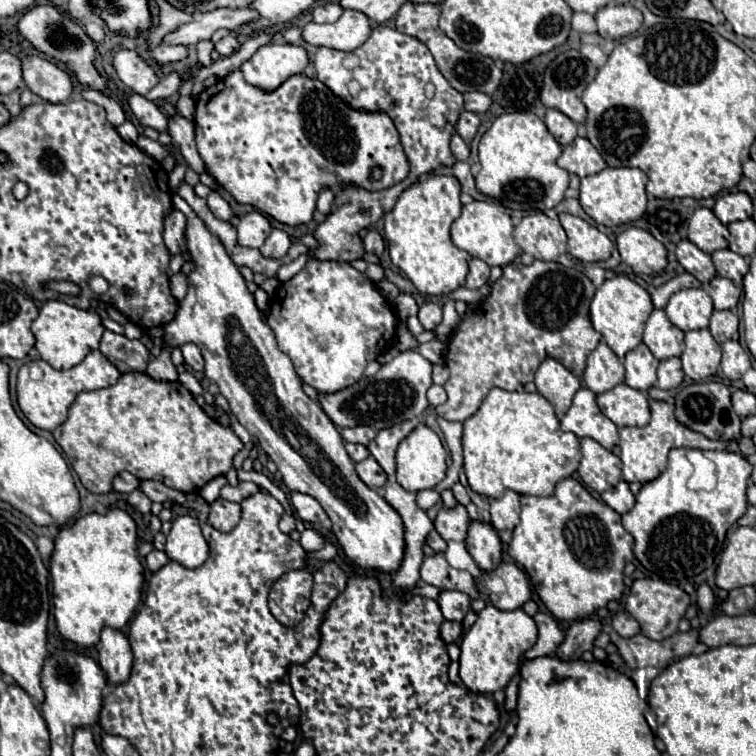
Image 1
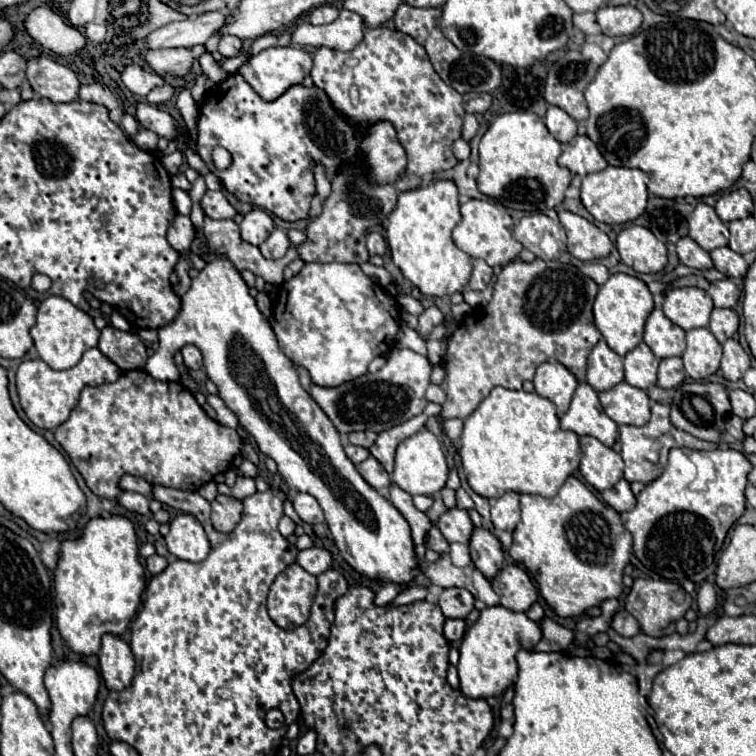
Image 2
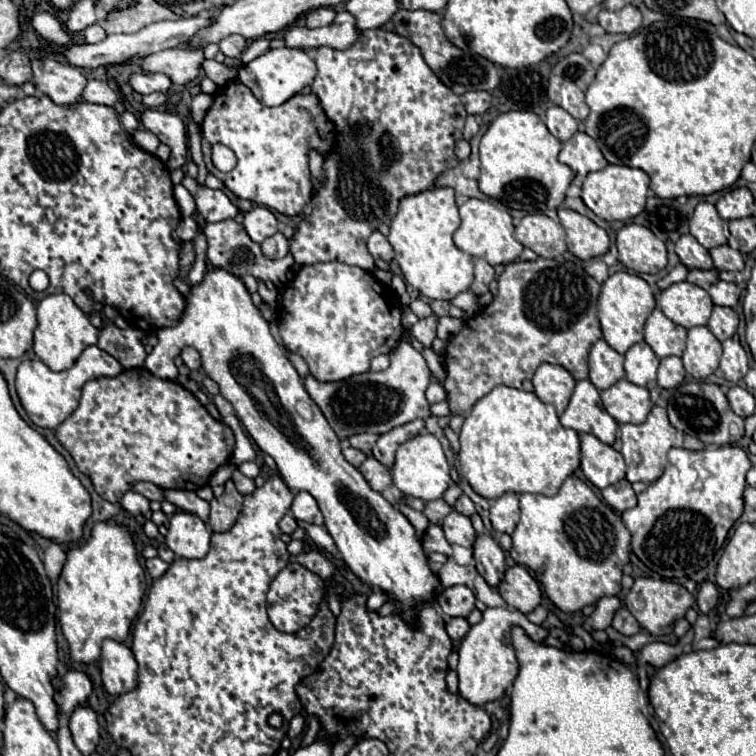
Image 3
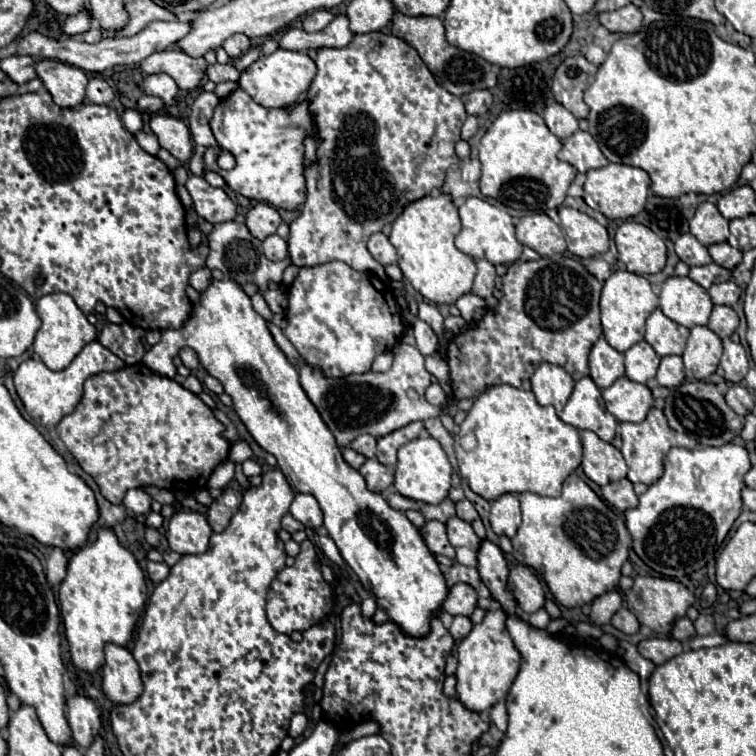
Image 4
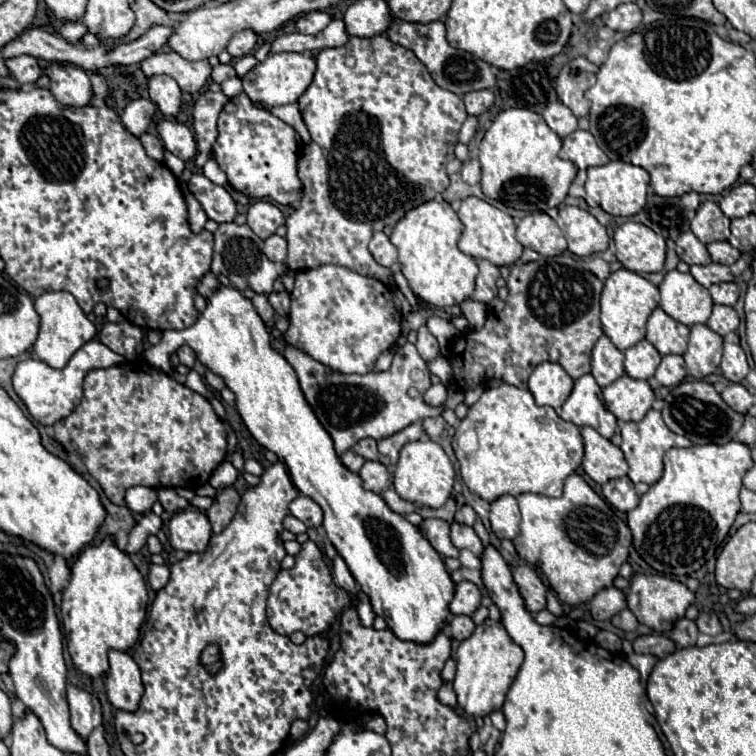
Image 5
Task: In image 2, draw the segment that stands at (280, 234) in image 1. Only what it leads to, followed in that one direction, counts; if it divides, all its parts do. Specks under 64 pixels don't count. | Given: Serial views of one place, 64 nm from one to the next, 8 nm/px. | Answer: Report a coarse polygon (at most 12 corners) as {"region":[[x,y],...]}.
{"region":[[274,230],[260,246],[264,258],[282,258],[290,248],[284,230]]}

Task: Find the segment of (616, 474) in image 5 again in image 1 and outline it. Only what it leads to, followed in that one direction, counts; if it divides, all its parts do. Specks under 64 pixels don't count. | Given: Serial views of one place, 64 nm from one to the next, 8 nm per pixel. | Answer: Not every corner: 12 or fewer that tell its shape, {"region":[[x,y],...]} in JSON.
{"region":[[582,438],[578,474],[604,492],[620,482],[622,464],[592,438]]}

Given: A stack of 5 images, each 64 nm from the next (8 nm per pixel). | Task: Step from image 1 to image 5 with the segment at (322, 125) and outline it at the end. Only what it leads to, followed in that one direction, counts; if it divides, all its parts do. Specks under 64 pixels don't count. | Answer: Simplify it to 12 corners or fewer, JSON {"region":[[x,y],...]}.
{"region":[[246,94],[224,106],[212,150],[242,194],[302,196],[292,126]]}

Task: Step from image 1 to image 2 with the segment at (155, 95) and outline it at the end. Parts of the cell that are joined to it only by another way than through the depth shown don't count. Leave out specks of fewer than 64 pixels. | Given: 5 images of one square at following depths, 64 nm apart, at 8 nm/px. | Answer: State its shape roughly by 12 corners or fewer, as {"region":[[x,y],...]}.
{"region":[[170,84],[154,88],[146,96],[148,104],[164,104],[172,98]]}

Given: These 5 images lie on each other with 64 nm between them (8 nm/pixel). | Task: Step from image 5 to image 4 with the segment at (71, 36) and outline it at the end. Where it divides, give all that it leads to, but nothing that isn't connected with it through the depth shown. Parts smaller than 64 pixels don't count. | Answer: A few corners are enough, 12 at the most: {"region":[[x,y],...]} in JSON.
{"region":[[88,10],[68,16],[62,32],[78,36],[90,30]]}

